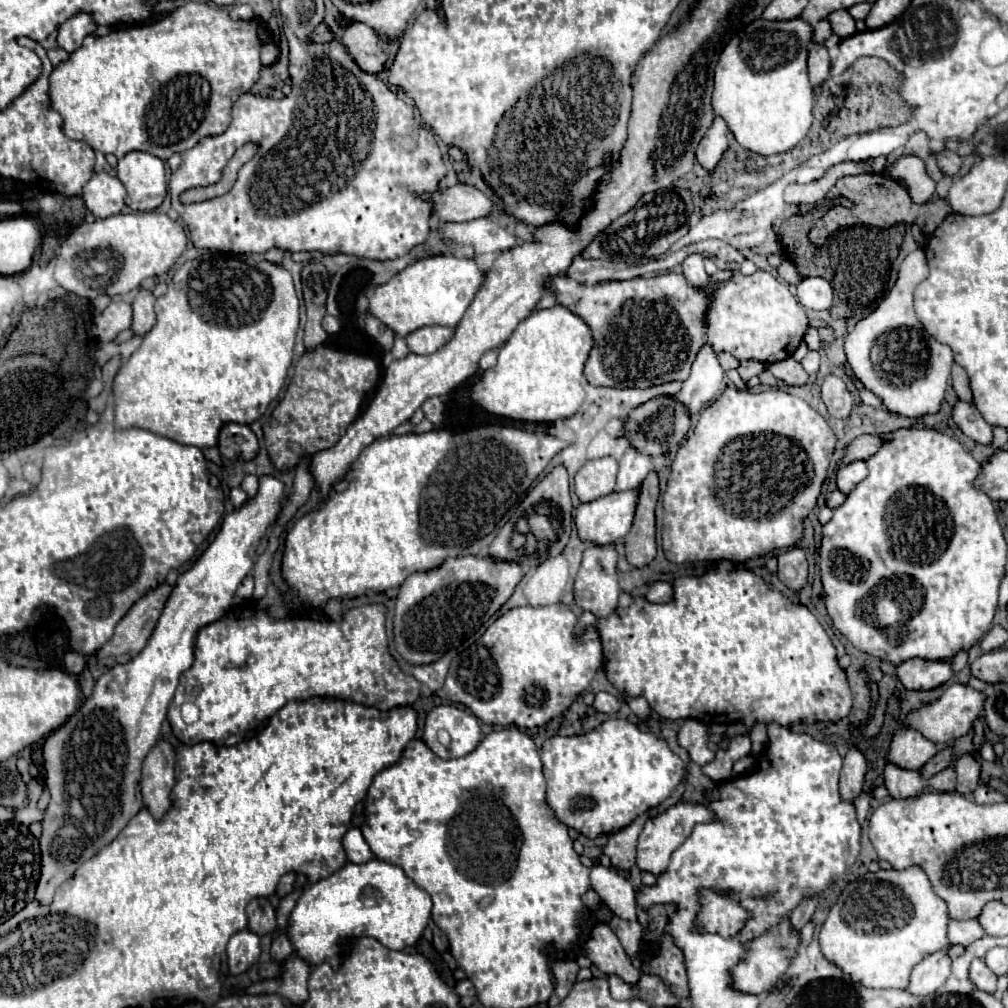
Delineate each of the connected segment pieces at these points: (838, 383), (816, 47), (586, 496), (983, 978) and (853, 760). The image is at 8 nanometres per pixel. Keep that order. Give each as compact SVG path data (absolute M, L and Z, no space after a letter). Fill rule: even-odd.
M828 374L822 382L822 400L832 416L846 418L850 414L852 396L850 396L846 384L834 374Z
M810 44L808 52L808 76L812 86L824 84L824 80L830 76L830 56L824 44Z
M598 458L586 462L574 478L576 494L582 502L592 502L600 496L614 492L618 462L614 458Z
M974 960L972 962L970 978L974 980L974 984L980 990L986 990L986 992L994 992L996 990L998 978L996 978L996 974L992 974L992 970L988 970L988 966L984 966L984 960Z
M856 748L848 750L840 776L840 794L846 802L854 802L860 796L864 786L864 774L866 774L866 760L862 752Z

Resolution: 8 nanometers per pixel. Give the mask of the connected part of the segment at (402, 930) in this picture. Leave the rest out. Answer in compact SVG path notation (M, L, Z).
M372 858L364 864L348 862L328 878L304 888L288 918L288 936L294 952L308 964L330 962L336 970L340 964L342 942L348 938L372 936L390 950L404 950L420 940L430 922L432 904L414 898L414 882L402 868Z

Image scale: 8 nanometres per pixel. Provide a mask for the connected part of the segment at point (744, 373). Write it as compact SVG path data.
M744 360L740 362L740 368L738 368L738 374L744 382L748 382L752 376L758 376L766 370L766 366L762 362L754 362L754 360Z

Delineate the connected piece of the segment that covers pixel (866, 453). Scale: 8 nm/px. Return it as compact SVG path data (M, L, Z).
M858 436L854 438L842 454L842 464L850 464L854 460L868 460L880 448L880 440L876 436Z

